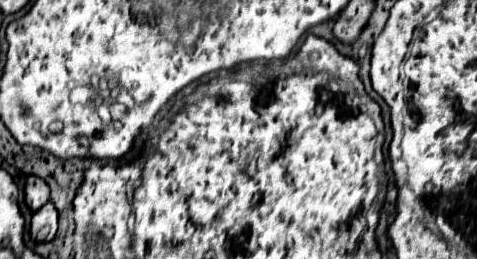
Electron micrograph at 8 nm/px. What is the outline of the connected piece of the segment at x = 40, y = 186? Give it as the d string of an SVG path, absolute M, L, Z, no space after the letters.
M28 176L28 180L26 180L26 204L32 210L38 210L48 200L50 200L48 184L42 178L38 178L38 176Z

